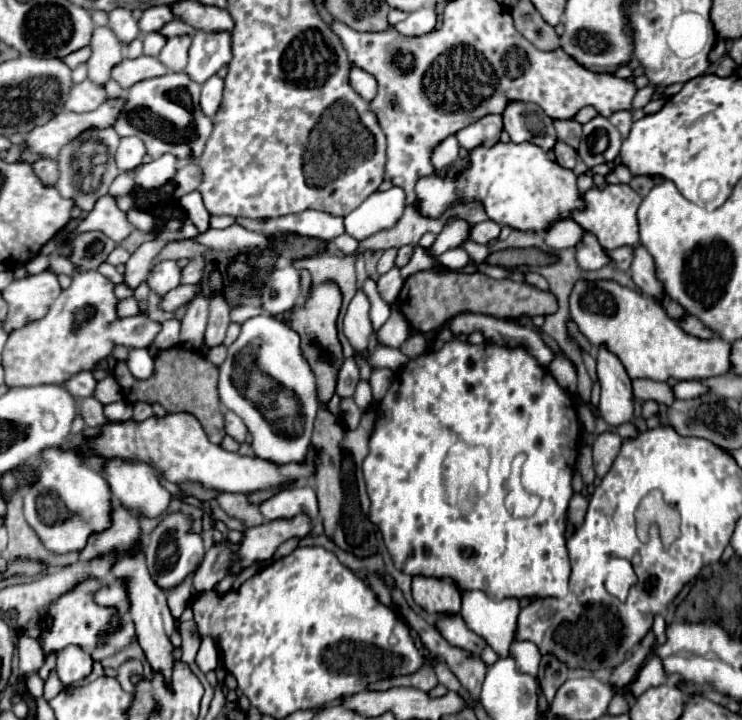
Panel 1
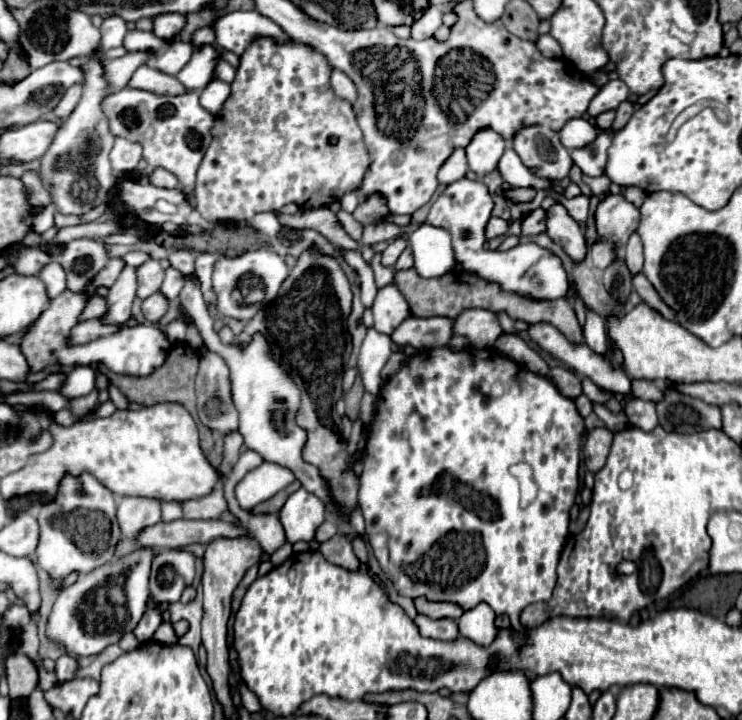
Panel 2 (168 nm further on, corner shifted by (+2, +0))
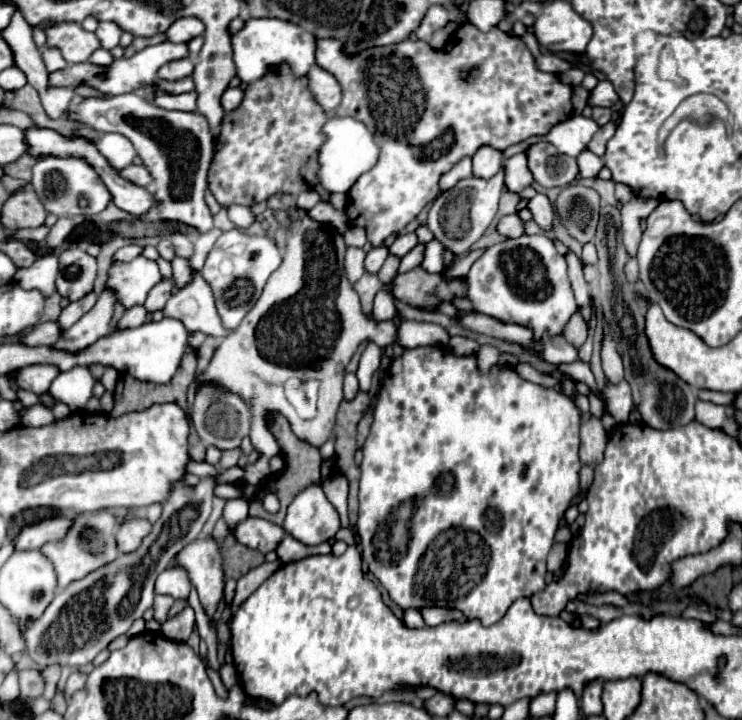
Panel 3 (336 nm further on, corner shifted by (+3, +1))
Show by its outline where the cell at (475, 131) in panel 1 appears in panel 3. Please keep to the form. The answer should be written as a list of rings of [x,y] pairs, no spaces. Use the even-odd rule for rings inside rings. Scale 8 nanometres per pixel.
[[[478,149],[476,155],[472,157],[472,163],[474,163],[474,175],[476,177],[482,177],[482,179],[490,179],[494,177],[500,167],[502,167],[502,153],[496,151],[496,149]]]

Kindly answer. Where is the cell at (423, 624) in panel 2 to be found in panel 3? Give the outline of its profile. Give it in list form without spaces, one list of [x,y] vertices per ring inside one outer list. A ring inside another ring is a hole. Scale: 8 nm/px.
[[[408,609],[408,611],[404,611],[402,621],[404,621],[404,625],[410,627],[410,629],[424,627],[424,619],[420,617],[420,611],[418,611],[418,609]]]

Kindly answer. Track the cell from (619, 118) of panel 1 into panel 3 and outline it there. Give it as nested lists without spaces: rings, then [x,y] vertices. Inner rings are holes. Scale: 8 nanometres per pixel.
[[[592,107],[592,119],[602,127],[612,119],[612,111],[606,107]]]

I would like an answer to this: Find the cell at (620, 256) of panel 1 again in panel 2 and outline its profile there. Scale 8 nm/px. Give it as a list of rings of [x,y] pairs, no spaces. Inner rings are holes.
[[[595,242],[589,250],[589,260],[593,262],[593,266],[605,270],[609,264],[613,264],[617,260],[617,250],[613,250],[607,242]]]

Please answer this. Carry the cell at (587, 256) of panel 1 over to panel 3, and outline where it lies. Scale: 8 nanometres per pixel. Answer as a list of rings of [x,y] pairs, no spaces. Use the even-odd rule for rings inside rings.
[[[534,195],[534,197],[528,201],[526,207],[532,211],[532,219],[534,219],[542,229],[550,229],[552,219],[554,219],[554,209],[552,209],[552,203],[548,201],[546,195]]]

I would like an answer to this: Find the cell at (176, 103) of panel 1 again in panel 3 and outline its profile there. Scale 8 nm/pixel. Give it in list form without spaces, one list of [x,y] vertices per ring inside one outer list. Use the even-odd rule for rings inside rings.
[[[126,93],[118,97],[106,95],[84,99],[68,113],[68,117],[102,133],[122,133],[132,141],[136,153],[152,175],[152,191],[160,219],[184,223],[196,229],[196,233],[212,229],[212,213],[208,213],[208,205],[204,205],[204,189],[214,149],[212,137],[208,137],[208,121],[204,121],[200,113],[166,111],[144,101],[138,93]]]

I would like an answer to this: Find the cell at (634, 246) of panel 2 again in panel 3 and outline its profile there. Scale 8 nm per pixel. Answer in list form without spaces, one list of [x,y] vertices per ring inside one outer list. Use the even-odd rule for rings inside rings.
[[[632,197],[628,203],[622,205],[622,235],[624,235],[624,247],[630,257],[636,255],[640,235],[642,235],[642,217],[648,217],[656,209],[656,199],[644,199],[644,197]]]

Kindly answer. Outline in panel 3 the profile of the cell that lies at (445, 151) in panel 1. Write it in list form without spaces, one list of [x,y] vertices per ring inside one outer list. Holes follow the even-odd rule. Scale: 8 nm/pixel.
[[[464,157],[464,161],[458,161],[448,173],[444,173],[444,177],[440,179],[440,189],[448,191],[452,189],[458,181],[472,177],[472,159]]]

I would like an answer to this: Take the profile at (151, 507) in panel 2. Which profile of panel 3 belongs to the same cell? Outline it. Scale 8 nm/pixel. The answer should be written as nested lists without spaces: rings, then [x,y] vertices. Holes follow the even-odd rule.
[[[128,511],[128,525],[122,525],[118,529],[118,535],[116,535],[116,545],[118,545],[118,551],[120,553],[132,553],[140,547],[142,539],[152,531],[152,523],[142,519],[142,517],[136,517],[132,511]]]

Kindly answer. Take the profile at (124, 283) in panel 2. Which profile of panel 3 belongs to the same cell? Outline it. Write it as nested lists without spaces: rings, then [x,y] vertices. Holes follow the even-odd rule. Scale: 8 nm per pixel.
[[[110,289],[102,291],[98,295],[96,305],[84,317],[80,317],[80,321],[76,321],[70,329],[62,331],[60,339],[52,345],[52,349],[76,355],[86,347],[94,345],[100,337],[110,333],[110,317],[114,305],[116,299],[112,297],[112,291]]]

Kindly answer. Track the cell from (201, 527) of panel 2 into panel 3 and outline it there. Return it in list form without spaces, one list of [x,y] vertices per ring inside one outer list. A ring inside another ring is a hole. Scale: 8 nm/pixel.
[[[248,517],[246,521],[238,523],[234,527],[234,531],[230,531],[230,533],[234,533],[234,537],[242,545],[246,545],[250,549],[256,549],[260,553],[274,551],[282,543],[282,539],[286,535],[284,527],[274,525],[274,523],[266,521],[266,519],[258,519],[258,517]]]

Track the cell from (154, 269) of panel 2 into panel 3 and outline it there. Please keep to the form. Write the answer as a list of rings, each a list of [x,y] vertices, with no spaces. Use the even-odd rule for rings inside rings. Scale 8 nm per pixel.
[[[144,255],[132,261],[114,261],[108,269],[106,287],[112,289],[116,301],[130,309],[134,305],[144,305],[150,289],[162,279],[156,261],[146,259]]]

